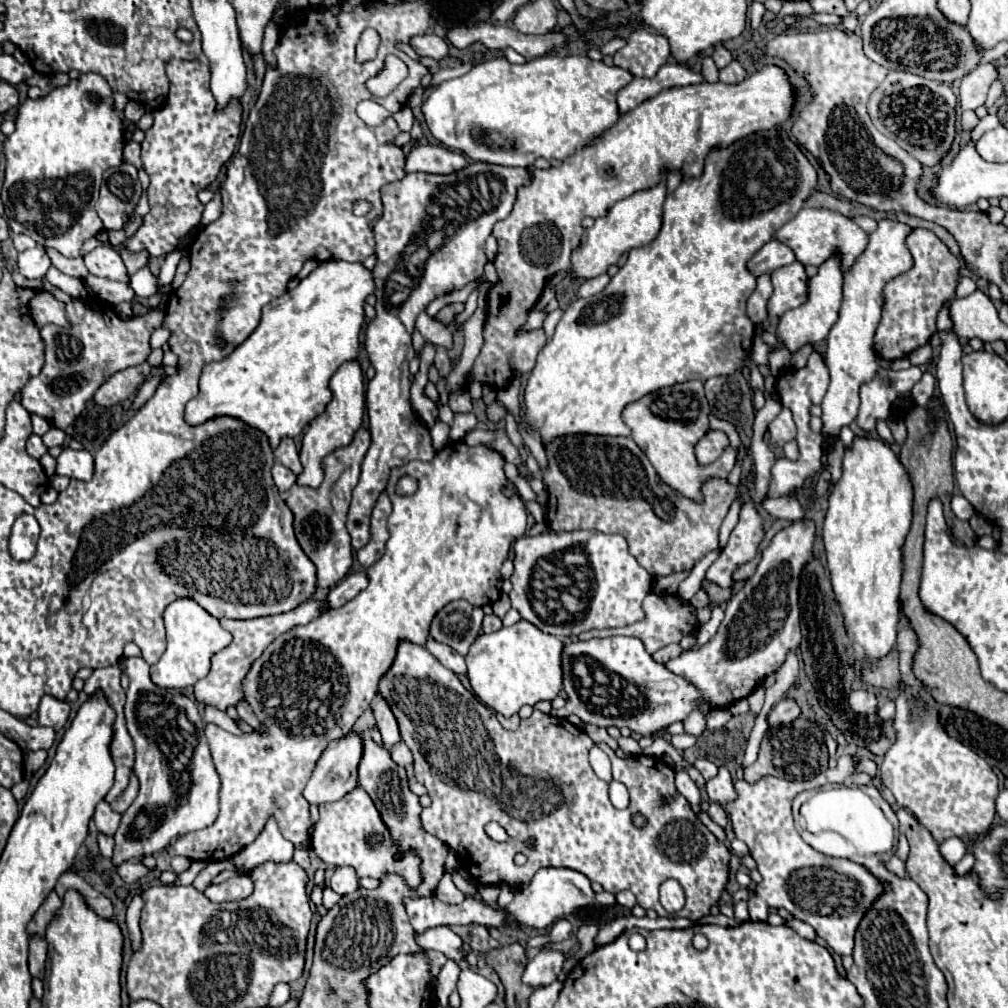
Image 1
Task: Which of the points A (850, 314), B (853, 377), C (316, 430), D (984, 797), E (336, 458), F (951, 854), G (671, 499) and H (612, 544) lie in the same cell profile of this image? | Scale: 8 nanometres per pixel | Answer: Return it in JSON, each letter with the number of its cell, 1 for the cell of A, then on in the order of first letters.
{"A":1,"B":1,"C":2,"D":3,"E":4,"F":5,"G":6,"H":7}

